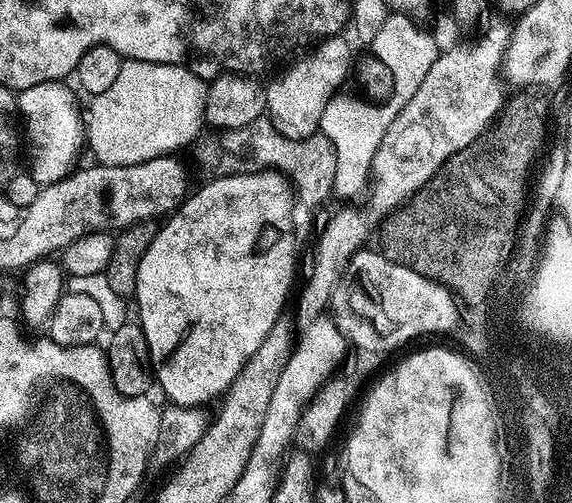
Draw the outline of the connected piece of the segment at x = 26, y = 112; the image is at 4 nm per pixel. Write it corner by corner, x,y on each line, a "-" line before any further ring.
48,81
20,90
17,95
23,137
27,139
29,171
41,187
53,185
68,176
79,147
83,145
83,121
79,119
72,93
64,85
62,82

